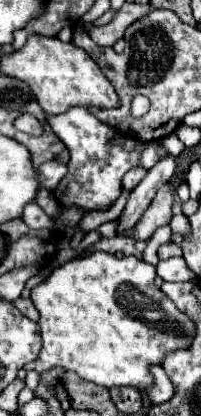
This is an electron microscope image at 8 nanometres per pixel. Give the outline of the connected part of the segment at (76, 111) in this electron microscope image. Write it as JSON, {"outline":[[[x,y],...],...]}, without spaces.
{"outline":[[[71,106],[65,114],[47,114],[49,126],[55,130],[55,134],[63,140],[63,144],[71,152],[71,160],[67,164],[69,172],[61,180],[61,184],[55,190],[55,198],[61,206],[77,204],[85,210],[105,210],[109,208],[121,194],[121,178],[127,170],[139,166],[141,146],[139,142],[137,150],[127,152],[119,144],[111,144],[113,138],[123,138],[117,130],[111,126],[105,126],[99,122],[93,114],[89,114],[85,108]]]}

